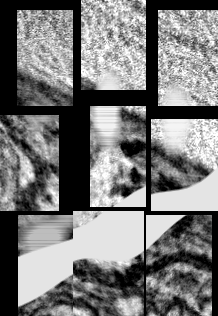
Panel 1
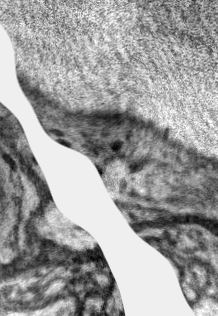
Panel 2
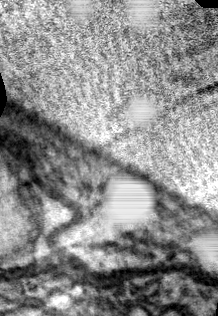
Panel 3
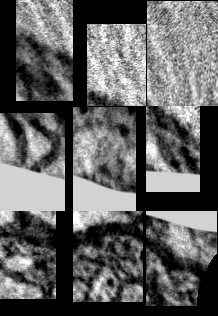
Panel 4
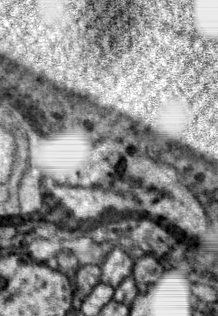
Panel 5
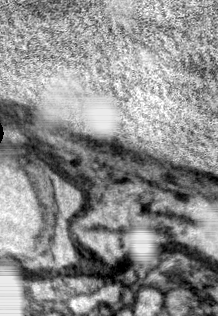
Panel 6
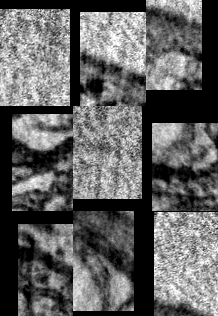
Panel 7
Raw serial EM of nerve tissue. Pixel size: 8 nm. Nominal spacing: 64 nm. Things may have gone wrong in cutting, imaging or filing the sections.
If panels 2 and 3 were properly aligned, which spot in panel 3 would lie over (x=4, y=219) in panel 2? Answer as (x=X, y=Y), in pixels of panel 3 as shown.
(x=22, y=232)

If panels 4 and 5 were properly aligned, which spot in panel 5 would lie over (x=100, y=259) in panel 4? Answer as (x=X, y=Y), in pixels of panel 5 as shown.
(x=111, y=244)

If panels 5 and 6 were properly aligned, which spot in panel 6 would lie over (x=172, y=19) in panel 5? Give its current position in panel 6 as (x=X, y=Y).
(x=180, y=54)

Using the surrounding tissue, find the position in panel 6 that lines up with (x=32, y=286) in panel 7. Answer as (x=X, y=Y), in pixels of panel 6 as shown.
(x=163, y=278)

